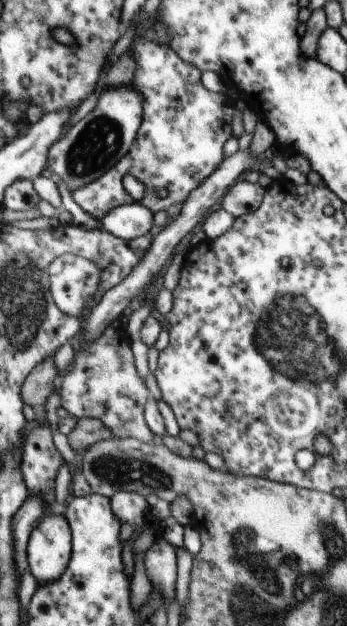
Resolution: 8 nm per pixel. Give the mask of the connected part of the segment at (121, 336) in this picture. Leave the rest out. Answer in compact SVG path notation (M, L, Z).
M109 325L94 342L82 342L81 329L72 340L72 346L75 352L74 364L60 384L60 407L64 407L77 419L100 420L119 439L130 437L144 444L152 443L155 434L144 420L144 409L151 393L136 370L126 333Z

